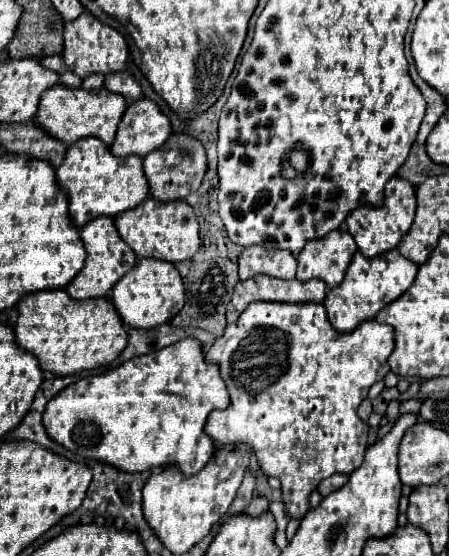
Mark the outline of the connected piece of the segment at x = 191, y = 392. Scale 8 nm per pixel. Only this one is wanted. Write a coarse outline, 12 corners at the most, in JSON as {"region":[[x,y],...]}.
{"region":[[199,341],[87,375],[49,401],[67,451],[125,473],[215,453],[229,393]]}

